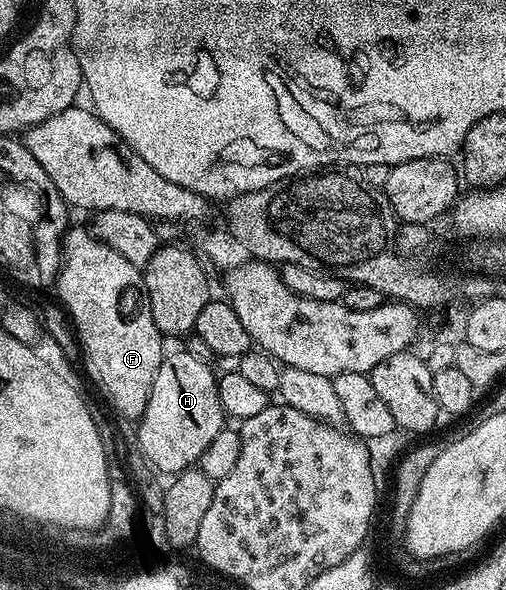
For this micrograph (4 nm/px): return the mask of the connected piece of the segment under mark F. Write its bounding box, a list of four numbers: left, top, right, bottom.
[57,228,165,423]

